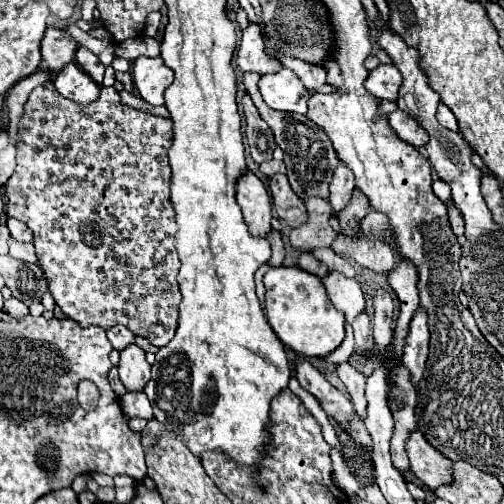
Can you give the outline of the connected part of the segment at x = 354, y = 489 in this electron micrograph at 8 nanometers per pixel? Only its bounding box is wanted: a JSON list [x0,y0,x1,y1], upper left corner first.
[331,449,361,495]

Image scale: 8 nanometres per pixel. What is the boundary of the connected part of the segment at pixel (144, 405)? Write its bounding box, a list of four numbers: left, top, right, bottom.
[119,393,153,419]

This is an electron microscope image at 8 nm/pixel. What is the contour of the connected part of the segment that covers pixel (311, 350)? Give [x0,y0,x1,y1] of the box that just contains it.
[265,267,345,357]

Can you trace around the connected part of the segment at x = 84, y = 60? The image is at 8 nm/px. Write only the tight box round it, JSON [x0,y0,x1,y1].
[75,47,105,85]

